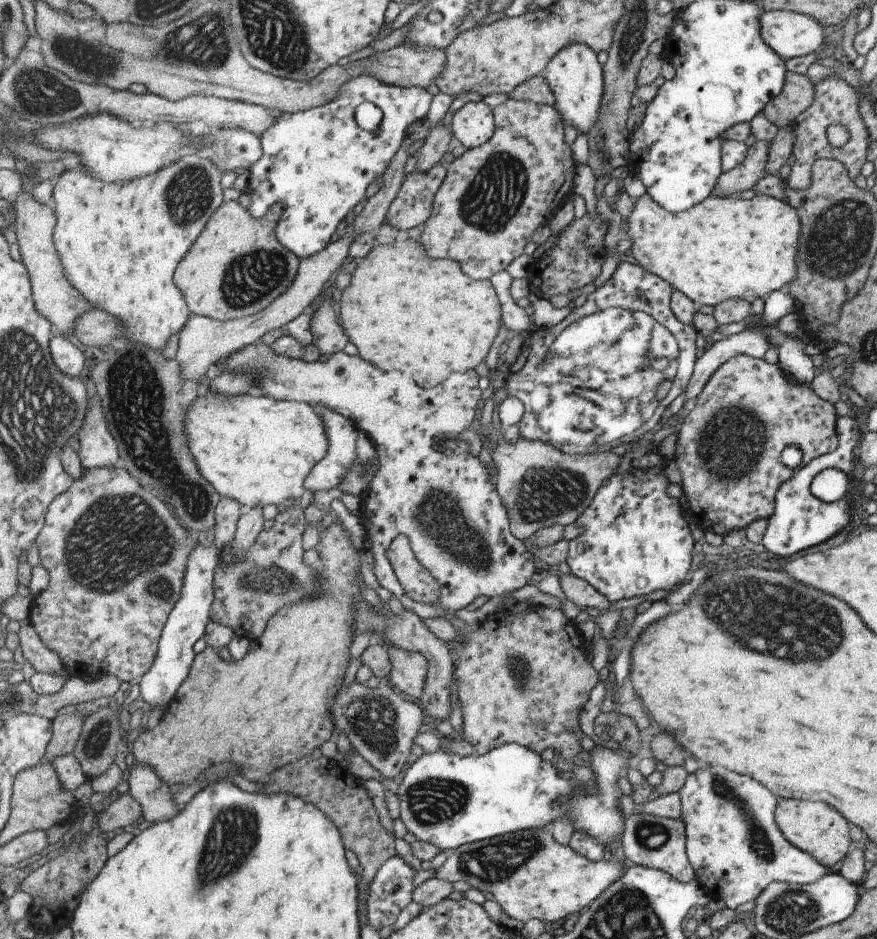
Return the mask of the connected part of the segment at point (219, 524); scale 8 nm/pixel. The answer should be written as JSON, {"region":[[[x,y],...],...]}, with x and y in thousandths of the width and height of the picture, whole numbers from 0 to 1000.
{"region":[[[253,529],[246,539],[245,576],[243,579],[251,586],[263,581],[263,575],[268,575],[271,556],[279,541],[267,530]]]}

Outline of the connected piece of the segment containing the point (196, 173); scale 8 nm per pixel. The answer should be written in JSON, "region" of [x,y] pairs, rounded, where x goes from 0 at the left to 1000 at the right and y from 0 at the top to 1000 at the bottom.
{"region":[[[220,162],[218,164],[212,164],[210,168],[204,168],[202,175],[195,175],[193,179],[184,179],[184,183],[179,183],[179,185],[174,185],[174,187],[165,187],[165,190],[156,190],[156,192],[147,192],[147,194],[127,196],[117,191],[106,190],[104,184],[97,181],[97,178],[90,179],[90,175],[86,173],[79,174],[75,181],[64,191],[57,216],[64,223],[66,232],[63,255],[71,275],[73,288],[76,288],[76,294],[79,294],[81,302],[88,305],[88,309],[92,309],[92,311],[97,313],[97,317],[104,319],[111,329],[115,328],[115,331],[122,330],[122,332],[125,332],[139,343],[141,356],[139,357],[139,363],[137,363],[135,367],[141,365],[140,362],[161,363],[184,374],[188,371],[190,362],[193,362],[200,354],[203,355],[220,334],[219,330],[216,328],[214,319],[211,317],[210,311],[205,308],[205,304],[201,301],[201,285],[205,283],[205,279],[213,273],[220,259],[227,255],[227,249],[233,246],[238,234],[241,234],[245,226],[247,226],[247,223],[257,216],[257,213],[254,213],[255,200],[253,199],[253,188],[254,185],[251,179],[238,167],[234,167],[234,165],[229,166]]]}

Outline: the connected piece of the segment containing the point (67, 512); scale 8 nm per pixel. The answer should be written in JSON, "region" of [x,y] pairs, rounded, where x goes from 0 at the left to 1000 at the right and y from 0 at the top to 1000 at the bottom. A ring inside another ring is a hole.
{"region":[[[113,497],[100,501],[96,508],[86,511],[83,518],[76,524],[64,530],[55,545],[54,558],[41,577],[47,601],[51,602],[57,608],[57,624],[44,635],[38,636],[32,658],[48,683],[68,699],[73,711],[78,714],[81,720],[129,718],[138,722],[140,726],[158,728],[163,720],[170,716],[173,707],[177,706],[188,666],[209,633],[214,599],[218,594],[219,584],[223,583],[222,571],[216,567],[216,562],[209,560],[181,526],[162,517],[155,508],[147,505],[147,502]]]}

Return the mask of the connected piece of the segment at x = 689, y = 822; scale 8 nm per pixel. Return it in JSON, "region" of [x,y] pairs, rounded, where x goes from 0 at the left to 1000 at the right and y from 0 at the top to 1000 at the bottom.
{"region":[[[804,818],[784,824],[772,846],[782,890],[780,903],[792,936],[803,945],[810,957],[824,958],[829,968],[838,968],[843,963],[860,957],[877,940],[924,940],[944,932],[943,921],[933,919],[924,909],[900,899],[891,888],[881,875],[884,852],[865,833],[852,826],[840,826],[827,818]]]}

